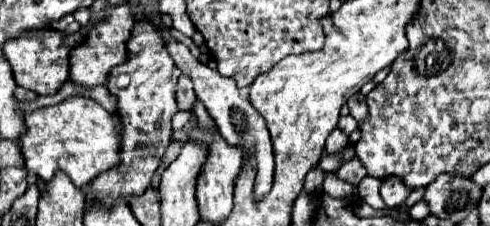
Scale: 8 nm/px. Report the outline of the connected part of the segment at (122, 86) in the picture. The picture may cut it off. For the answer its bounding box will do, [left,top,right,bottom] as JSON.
[87,23,181,205]

